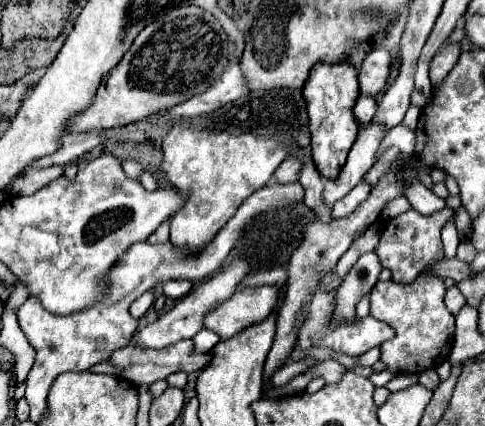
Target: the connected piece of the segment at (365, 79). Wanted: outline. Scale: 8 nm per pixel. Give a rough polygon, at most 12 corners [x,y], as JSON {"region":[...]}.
{"region":[[371,50],[359,70],[361,96],[387,84],[391,52]]}

